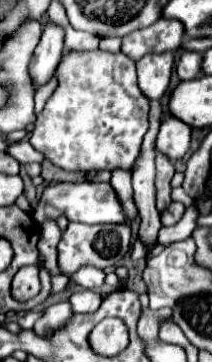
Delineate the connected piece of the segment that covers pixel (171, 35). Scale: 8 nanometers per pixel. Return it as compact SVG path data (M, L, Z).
M160 18L156 20L156 24L122 38L122 52L132 60L140 60L150 52L176 52L182 46L182 38L184 24L180 24L180 20Z

